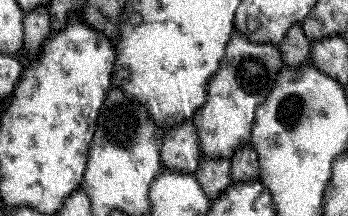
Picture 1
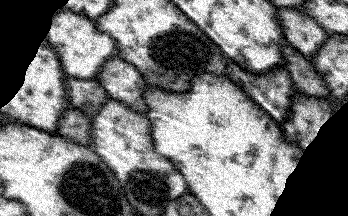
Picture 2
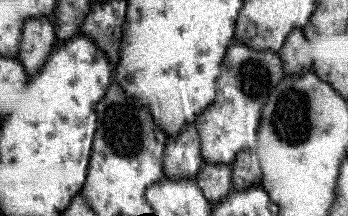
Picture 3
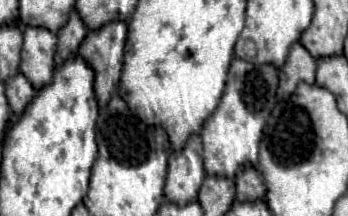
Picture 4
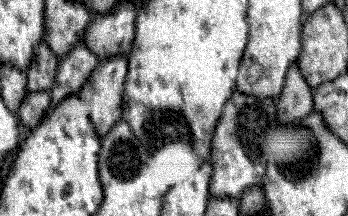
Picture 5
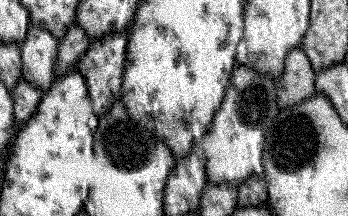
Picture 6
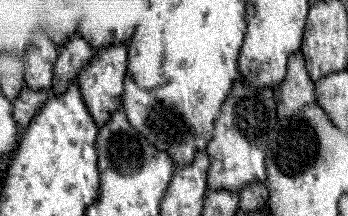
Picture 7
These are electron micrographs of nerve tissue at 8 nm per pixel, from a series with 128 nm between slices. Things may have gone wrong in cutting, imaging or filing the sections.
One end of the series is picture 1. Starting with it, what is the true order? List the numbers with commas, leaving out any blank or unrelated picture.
1, 3, 2, 4, 6, 7, 5

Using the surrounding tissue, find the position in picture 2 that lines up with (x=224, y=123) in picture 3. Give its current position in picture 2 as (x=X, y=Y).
(x=133, y=140)

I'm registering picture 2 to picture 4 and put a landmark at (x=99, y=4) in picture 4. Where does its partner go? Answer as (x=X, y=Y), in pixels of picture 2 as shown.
(x=302, y=107)

